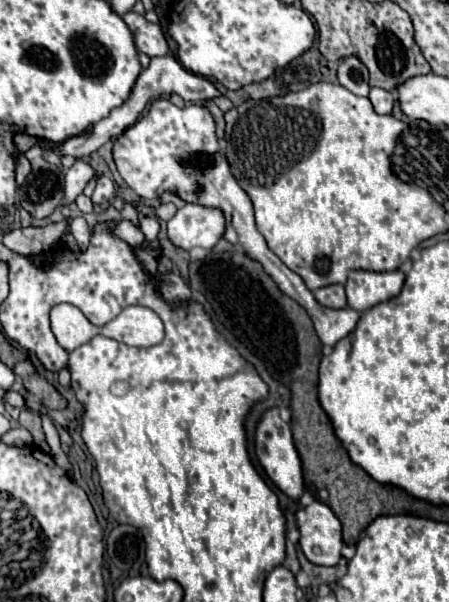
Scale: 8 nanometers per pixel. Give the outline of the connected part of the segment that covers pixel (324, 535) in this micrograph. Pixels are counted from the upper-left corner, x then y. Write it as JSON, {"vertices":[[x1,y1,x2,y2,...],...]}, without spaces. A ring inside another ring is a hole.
{"vertices":[[312,502,310,506,298,510,300,528,300,548,312,564,336,566,342,558,342,528,334,512,322,504]]}

